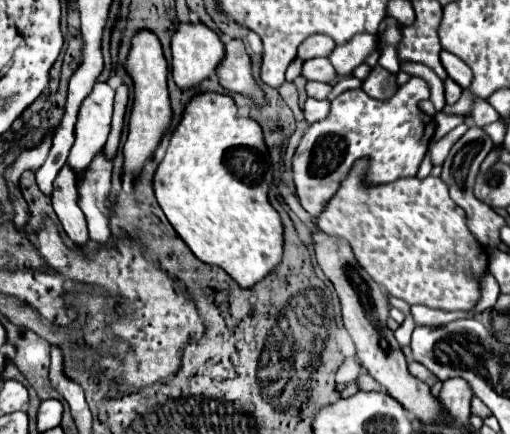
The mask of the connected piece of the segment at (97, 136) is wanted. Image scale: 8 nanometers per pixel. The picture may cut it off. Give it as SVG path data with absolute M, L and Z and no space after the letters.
M98 82L90 96L82 102L76 122L76 142L68 156L68 164L74 168L78 180L82 180L82 172L90 168L90 160L104 150L110 134L112 108L114 90L106 82Z

